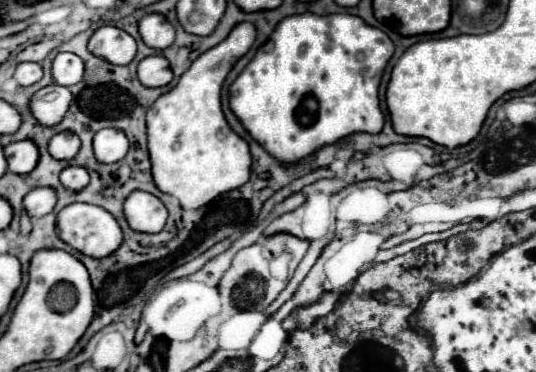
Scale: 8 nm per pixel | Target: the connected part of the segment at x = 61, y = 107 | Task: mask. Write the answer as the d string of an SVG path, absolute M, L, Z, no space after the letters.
M51 83L43 89L39 89L31 97L31 111L41 125L51 127L51 125L57 125L65 117L67 109L71 105L71 99L73 99L73 95L67 87Z

